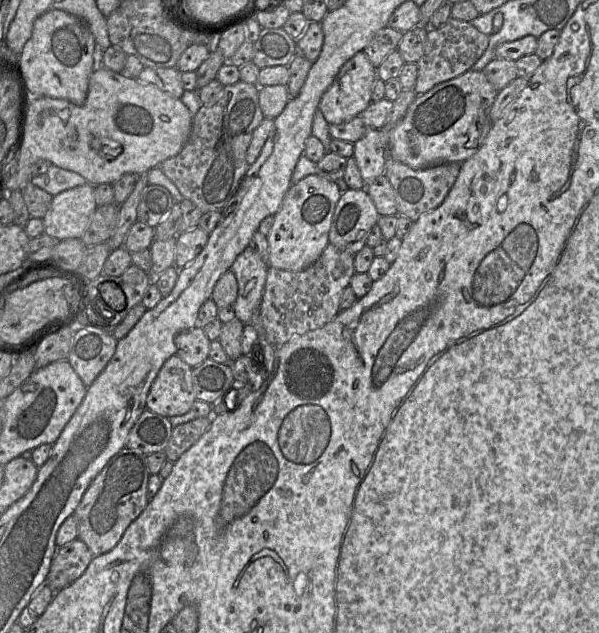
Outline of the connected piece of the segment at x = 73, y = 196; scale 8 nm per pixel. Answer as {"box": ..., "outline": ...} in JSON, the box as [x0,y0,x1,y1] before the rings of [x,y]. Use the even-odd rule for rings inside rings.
{"box":[42,183,98,241],"outline":[[[86,183],[53,196],[42,218],[44,233],[59,241],[81,239],[98,207],[94,188],[95,186]]]}

